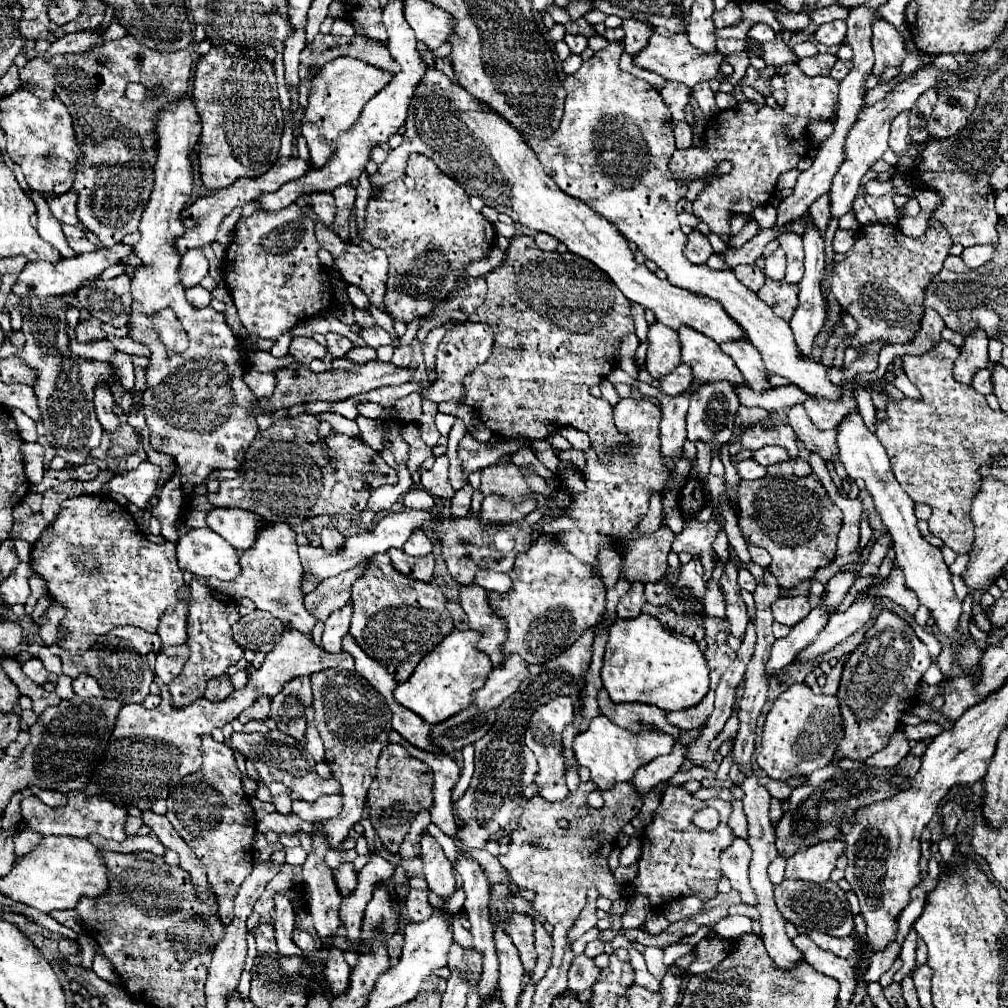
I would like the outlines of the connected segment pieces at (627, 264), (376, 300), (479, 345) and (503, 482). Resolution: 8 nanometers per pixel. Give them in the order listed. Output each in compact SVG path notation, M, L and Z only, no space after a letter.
M426 68L424 80L414 92L414 102L410 104L410 114L406 118L404 142L394 148L378 166L378 172L370 176L370 196L382 192L388 182L404 174L404 166L412 152L432 158L442 166L440 170L444 174L454 178L470 196L482 198L488 208L504 212L514 222L536 232L546 232L558 238L570 252L594 262L630 302L650 308L656 320L668 328L678 330L680 326L688 326L718 344L738 340L738 336L746 338L718 302L672 286L668 280L660 280L644 264L638 264L628 240L610 222L606 222L606 218L594 214L584 202L562 194L562 190L554 186L554 180L542 170L534 150L530 150L524 138L506 124L504 118L488 114L486 106L474 102L466 90L452 84L448 76L436 68Z
M320 226L316 232L318 244L322 248L326 248L332 256L334 256L334 264L336 268L342 272L342 280L348 284L358 286L370 300L370 304L374 304L378 310L386 312L386 304L384 304L384 294L386 294L386 280L388 280L388 260L386 254L382 250L372 250L372 252L364 252L360 246L356 244L344 244L330 228Z
M466 322L466 324L450 328L446 332L446 336L442 338L442 342L438 344L438 354L436 354L436 372L438 372L438 378L436 378L436 382L432 386L424 388L420 392L420 396L428 398L428 400L448 400L448 402L460 404L462 380L476 366L486 362L486 358L492 352L492 342L494 342L494 332L490 330L490 326L486 326L482 322L476 322L476 324L474 322Z
M514 464L490 466L482 472L482 492L484 494L500 494L506 498L522 500L524 494L530 494L530 486L526 484L526 476Z

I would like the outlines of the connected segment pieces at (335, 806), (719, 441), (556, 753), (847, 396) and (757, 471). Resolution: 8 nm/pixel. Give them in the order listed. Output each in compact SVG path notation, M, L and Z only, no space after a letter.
M342 794L320 796L314 804L302 804L302 800L296 800L292 804L292 812L308 822L322 822L334 818L334 814L338 814L340 808L342 808Z
M708 382L698 388L696 394L690 398L690 408L686 414L686 430L688 430L688 440L698 442L702 440L704 444L710 446L712 452L718 452L722 444L730 442L734 434L734 418L738 410L738 396L734 390L732 382Z
M558 696L554 700L550 700L548 704L540 706L532 718L530 718L530 724L524 732L524 738L526 738L526 746L536 754L538 758L538 774L536 774L536 784L540 786L540 794L550 800L550 802L556 802L556 800L562 800L566 794L568 794L568 786L566 786L566 780L564 780L564 774L566 774L566 764L564 764L564 758L562 758L562 730L574 720L574 704L572 704L572 698L570 696Z
M842 386L840 400L826 400L826 398L808 398L804 402L808 416L820 430L836 428L846 416L858 414L858 402L852 386Z
M752 458L738 462L736 468L738 468L738 474L740 474L742 480L758 480L758 478L766 476L766 468L760 466L760 464L758 464L756 460L752 460Z

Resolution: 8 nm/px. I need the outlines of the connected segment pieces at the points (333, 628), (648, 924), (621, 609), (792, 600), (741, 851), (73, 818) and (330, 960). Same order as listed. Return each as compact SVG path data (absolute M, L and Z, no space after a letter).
M348 602L344 608L336 610L330 614L326 620L326 628L322 634L322 648L326 652L340 652L342 650L342 634L346 634L350 626L350 616L352 616L352 604Z
M648 914L646 922L644 922L644 930L650 932L650 934L660 934L668 928L670 924L666 924L666 918L664 914Z
M634 582L630 586L630 590L626 592L626 596L622 596L620 602L618 602L618 618L636 618L636 616L640 616L644 604L646 604L644 584Z
M786 596L786 598L780 598L774 606L772 606L772 612L774 612L774 620L780 622L780 624L786 624L786 626L796 626L802 618L808 616L810 612L810 602L806 596Z
M734 838L732 846L728 846L722 854L722 874L732 882L732 888L742 894L742 902L756 906L756 894L748 882L748 864L752 858L752 850L742 838Z
M70 792L68 794L68 804L60 806L60 808L52 808L46 806L44 802L40 802L38 798L30 796L24 798L22 804L22 822L20 828L30 828L34 832L38 832L40 836L48 836L48 834L72 834L72 836L88 836L92 832L102 834L104 838L122 842L126 838L124 834L124 824L128 818L128 812L116 804L112 804L106 798L100 796L92 796L92 794L84 794L84 792Z
M332 950L330 956L326 958L326 968L324 968L326 980L330 990L334 990L334 994L346 990L348 986L348 976L350 976L350 966L346 964L342 950Z

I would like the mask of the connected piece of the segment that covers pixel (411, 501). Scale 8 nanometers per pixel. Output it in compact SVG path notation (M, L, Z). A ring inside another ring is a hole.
M412 488L408 494L404 494L404 506L430 510L434 506L434 498L426 490L422 490L422 488Z

